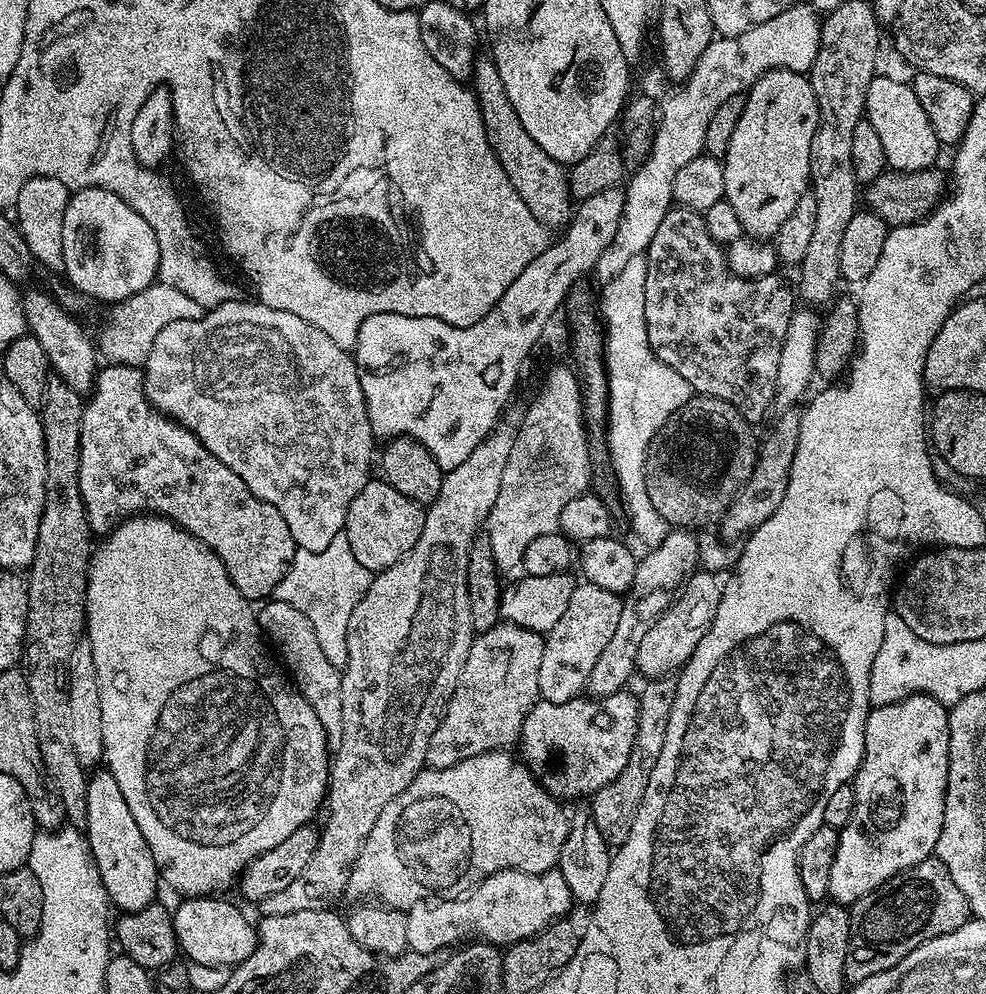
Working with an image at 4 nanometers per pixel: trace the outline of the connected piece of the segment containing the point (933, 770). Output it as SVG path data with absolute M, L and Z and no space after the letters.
M907 696L893 704L882 704L873 707L866 718L864 727L864 760L860 764L860 769L856 771L852 789L856 795L856 805L854 814L846 826L839 829L840 841L838 850L834 854L834 866L830 866L830 886L828 896L835 903L841 906L851 906L859 904L860 899L869 896L876 888L881 888L887 880L897 876L899 872L904 872L907 868L912 868L918 862L929 859L935 853L938 834L942 834L942 818L944 817L944 795L948 785L948 713L949 709L945 705L939 704L933 696Z

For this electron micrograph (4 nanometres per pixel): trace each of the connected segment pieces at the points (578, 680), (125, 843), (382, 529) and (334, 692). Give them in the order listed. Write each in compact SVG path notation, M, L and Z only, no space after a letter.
M577 583L574 594L570 594L570 606L566 606L562 618L558 618L558 626L546 633L542 666L538 670L540 699L565 704L585 691L591 670L617 629L623 604L617 593L602 590L602 586Z
M107 770L96 771L88 776L86 790L84 828L88 850L109 901L115 907L117 904L121 913L137 912L157 899L156 887L162 884L160 869L156 867L154 854L150 854L150 846L146 846L146 838L142 838L142 830L138 830L138 822L134 822L134 814L130 814L130 806L126 806L126 798L122 798L122 790L118 790L118 782Z
M382 478L369 479L367 484L358 490L354 502L350 502L350 510L346 514L344 533L350 542L350 550L354 550L354 558L366 566L373 574L385 572L394 566L418 542L418 534L422 534L422 522L425 509L415 504L406 494L398 494L394 486L390 486Z
M273 599L265 601L260 607L256 612L257 620L269 645L275 653L277 650L279 663L286 669L296 691L301 692L306 702L310 702L314 714L318 714L318 722L322 722L325 736L329 741L339 742L342 738L341 669L335 668L330 663L330 658L326 658L322 646L318 645L313 626L302 610L295 609L289 603Z

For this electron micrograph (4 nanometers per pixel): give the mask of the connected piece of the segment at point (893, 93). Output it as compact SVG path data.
M877 74L872 77L866 90L864 115L874 126L882 142L882 150L886 150L888 168L894 171L922 171L937 163L936 155L942 151L940 140L934 134L934 126L930 126L930 118L926 118L926 110L918 102L918 94L914 94L911 83L895 80L892 76Z

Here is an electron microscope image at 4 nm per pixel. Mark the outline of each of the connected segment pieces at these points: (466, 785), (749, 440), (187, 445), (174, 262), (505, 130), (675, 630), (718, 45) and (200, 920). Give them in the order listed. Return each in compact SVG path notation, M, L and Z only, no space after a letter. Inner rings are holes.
M508 750L487 752L486 754L478 754L474 758L466 758L454 766L425 767L420 771L414 778L414 782L410 782L410 786L406 786L406 790L402 790L402 794L398 794L398 798L394 798L394 802L390 802L390 806L386 806L386 810L382 810L382 814L378 814L378 822L374 822L374 830L370 830L363 850L358 854L356 863L352 865L350 892L356 896L368 896L373 892L377 896L373 897L381 905L407 910L413 908L419 900L429 898L454 900L458 896L471 892L477 884L490 878L490 874L501 872L504 868L517 868L523 872L553 871L559 862L559 852L562 850L563 843L566 842L570 821L569 813L564 813L565 805L555 796L551 796L531 771L525 768L523 763L518 762L517 757L515 760L510 753L511 751Z
M693 394L686 406L670 417L656 432L648 446L644 463L644 481L650 502L670 526L679 526L684 530L704 530L707 524L719 525L736 495L756 465L758 436L752 433L753 425L730 402L713 396Z
M108 364L97 371L96 382L87 397L82 414L78 486L86 510L88 527L93 533L107 534L120 523L122 518L139 513L141 510L147 510L157 516L166 516L169 520L175 520L179 528L185 528L187 532L194 534L194 538L206 542L206 546L210 546L214 550L214 554L218 554L218 558L222 558L222 562L226 566L226 574L230 574L230 582L234 582L236 589L250 602L260 602L271 597L273 590L278 586L278 582L282 582L282 578L290 570L290 562L296 553L297 546L290 534L290 526L286 526L286 518L282 518L282 514L278 514L278 510L274 510L274 506L270 506L257 498L246 486L246 482L242 482L242 478L238 478L238 474L234 474L234 470L230 470L230 466L218 462L218 458L214 458L214 454L210 454L210 450L206 450L206 446L202 446L202 442L195 434L186 430L181 424L177 424L169 416L162 415L148 403L144 393L144 373L139 367Z
M128 120L128 128L124 128L124 140L120 140L120 148L116 148L116 168L108 172L108 164L104 164L104 180L96 180L96 188L108 189L118 194L136 213L141 214L142 218L150 223L150 228L158 238L157 277L161 283L184 292L206 310L239 299L240 292L230 281L222 280L203 244L192 233L190 222L186 218L186 212L173 184L161 171L145 168L138 163L133 143L130 142L133 124L134 120Z
M477 59L470 87L476 94L476 101L480 103L486 138L502 170L506 170L510 186L514 186L514 190L518 190L518 198L526 202L526 210L530 210L530 214L534 214L534 218L538 218L538 222L549 229L567 225L574 211L574 197L568 185L565 165L550 158L550 154L546 154L546 150L542 150L542 146L530 138L526 126L522 126L522 118L518 118L518 110L514 110L506 94L506 86L502 86L502 74L498 74L495 60Z
M708 570L694 572L684 585L683 591L677 596L675 603L642 638L636 662L640 676L641 674L644 678L672 676L679 673L684 663L691 658L718 612L718 602L721 601L723 587L721 581L718 582L715 576L717 576L715 573Z
M793 3L778 18L770 18L770 22L762 22L750 30L746 30L737 36L725 36L713 39L712 45L702 54L698 66L692 75L683 81L682 86L676 86L672 93L658 105L658 119L655 121L655 136L653 138L652 151L644 157L640 168L627 181L628 188L623 189L624 209L622 210L622 222L618 222L618 234L614 236L614 242L602 250L594 269L594 276L600 282L607 282L614 278L614 274L630 262L630 258L643 255L654 234L658 234L658 226L662 226L662 218L674 206L672 191L674 190L674 178L678 178L678 170L690 162L690 158L698 158L704 152L706 142L706 126L710 126L710 118L714 118L714 110L726 102L726 98L739 96L747 93L748 89L755 84L758 78L762 78L768 72L779 68L785 68L791 72L811 73L812 63L820 50L820 25L822 23L821 13L812 7L811 3Z
M216 894L181 899L181 904L172 912L172 925L179 951L183 955L185 952L191 963L231 969L254 954L258 928L230 901L220 899L224 898Z

